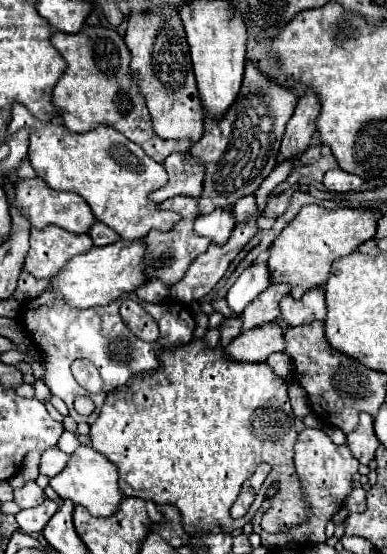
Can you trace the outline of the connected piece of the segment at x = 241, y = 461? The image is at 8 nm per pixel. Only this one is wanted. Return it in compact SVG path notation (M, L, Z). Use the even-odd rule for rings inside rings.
M203 338L201 340L191 340L189 344L165 348L161 352L161 366L157 368L157 372L139 374L131 380L131 384L109 392L99 418L91 424L91 446L97 452L101 452L103 456L107 456L113 464L117 464L117 468L119 468L119 486L121 486L123 494L125 496L135 496L135 498L147 498L147 500L153 500L155 504L173 504L173 506L177 506L181 516L183 516L185 532L189 532L189 534L197 532L197 528L201 528L201 532L227 534L227 532L235 532L237 528L243 528L243 524L249 522L249 520L233 520L229 516L229 508L235 502L235 498L239 496L241 484L255 472L259 462L271 464L271 468L275 468L275 480L279 482L279 492L275 494L275 500L271 500L271 508L265 512L265 530L267 532L283 532L287 528L293 528L293 526L301 524L309 510L305 506L305 500L303 500L303 494L301 494L301 484L297 480L295 466L293 466L293 444L295 442L297 442L297 430L295 430L295 416L293 416L291 406L289 406L287 382L283 378L279 378L267 362L251 362L251 364L249 362L235 362L229 356L225 356L223 348L209 348Z

